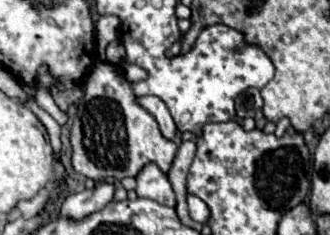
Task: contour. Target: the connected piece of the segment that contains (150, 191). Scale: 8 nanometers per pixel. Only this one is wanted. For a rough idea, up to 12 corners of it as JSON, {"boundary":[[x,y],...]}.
{"boundary":[[156,163],[136,175],[138,197],[176,205],[172,185]]}

